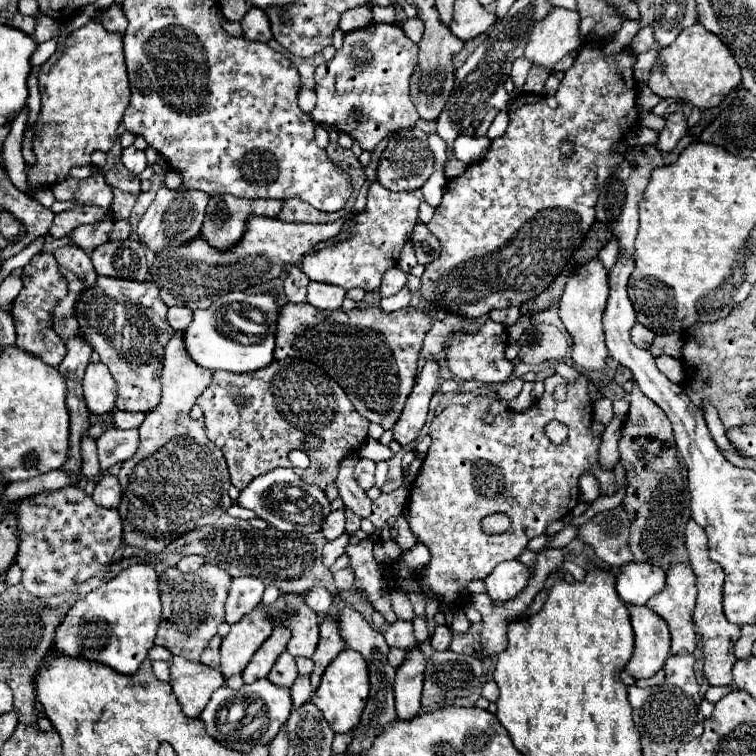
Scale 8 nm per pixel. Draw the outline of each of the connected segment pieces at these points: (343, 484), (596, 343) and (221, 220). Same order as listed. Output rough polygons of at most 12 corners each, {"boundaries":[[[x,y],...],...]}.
{"boundaries":[[[357,458],[341,460],[337,476],[345,508],[369,518],[371,500],[353,478]],[[599,258],[565,284],[559,318],[573,362],[603,370],[607,270]],[[217,196],[201,236],[217,250],[233,246],[249,216],[277,216],[283,202]]]}

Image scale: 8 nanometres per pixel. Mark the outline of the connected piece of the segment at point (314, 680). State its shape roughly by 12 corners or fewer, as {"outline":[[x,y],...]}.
{"outline":[[327,614],[319,624],[319,644],[313,654],[311,686],[319,686],[325,668],[345,640],[337,616]]}

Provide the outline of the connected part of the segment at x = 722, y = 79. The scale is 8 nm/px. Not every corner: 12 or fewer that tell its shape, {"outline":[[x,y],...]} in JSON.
{"outline":[[697,22],[659,50],[647,86],[705,110],[741,70]]}

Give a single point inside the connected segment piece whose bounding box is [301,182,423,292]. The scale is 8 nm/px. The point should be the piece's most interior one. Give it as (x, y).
(373, 244)

